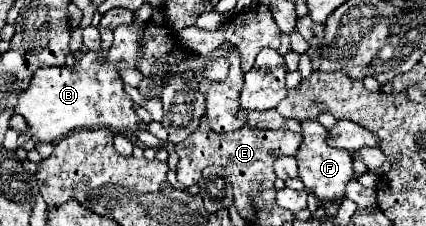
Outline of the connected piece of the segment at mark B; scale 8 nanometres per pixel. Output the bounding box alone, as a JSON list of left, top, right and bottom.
[17,22,147,142]

